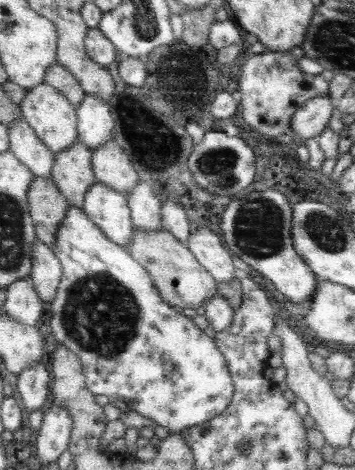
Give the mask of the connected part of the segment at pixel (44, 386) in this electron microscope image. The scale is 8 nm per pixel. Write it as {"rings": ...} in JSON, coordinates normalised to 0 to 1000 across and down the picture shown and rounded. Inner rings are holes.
{"rings":[[[110,768],[48,800],[48,830],[76,872],[115,872],[132,864],[146,838],[144,794],[132,779]]]}

